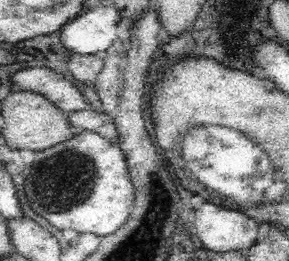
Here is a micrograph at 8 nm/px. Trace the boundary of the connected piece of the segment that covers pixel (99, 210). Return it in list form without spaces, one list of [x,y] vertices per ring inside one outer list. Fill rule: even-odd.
[[[83,131],[71,140],[51,148],[37,151],[37,160],[25,182],[25,195],[31,207],[59,230],[73,229],[77,233],[91,232],[107,236],[119,230],[131,214],[135,202],[136,188],[131,180],[125,153],[120,143],[113,143],[96,132]]]

